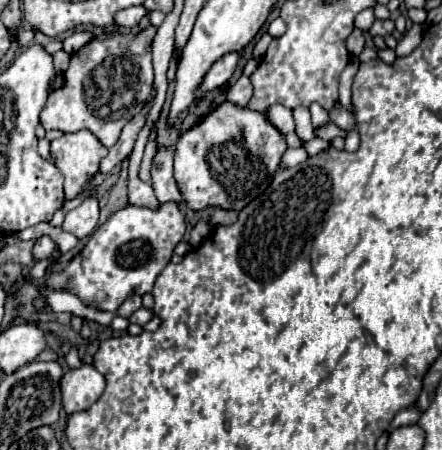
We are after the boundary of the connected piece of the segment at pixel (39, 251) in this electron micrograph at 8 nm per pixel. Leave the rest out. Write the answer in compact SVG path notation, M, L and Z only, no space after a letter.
M41 236L37 242L35 242L35 246L33 246L33 258L49 258L51 256L51 252L53 252L53 248L55 248L55 242L49 238L49 236Z

